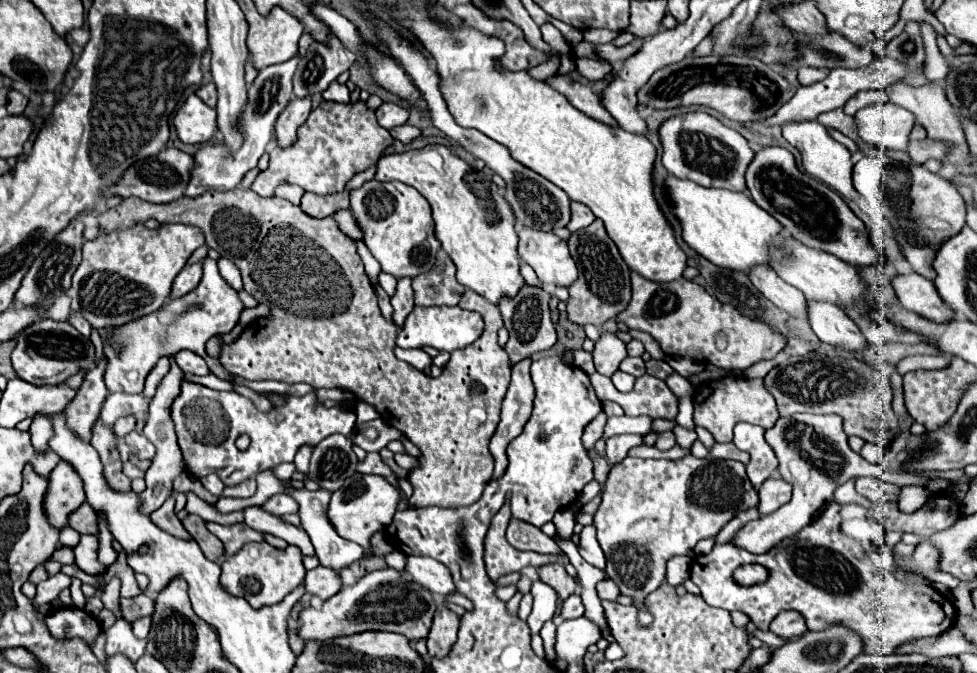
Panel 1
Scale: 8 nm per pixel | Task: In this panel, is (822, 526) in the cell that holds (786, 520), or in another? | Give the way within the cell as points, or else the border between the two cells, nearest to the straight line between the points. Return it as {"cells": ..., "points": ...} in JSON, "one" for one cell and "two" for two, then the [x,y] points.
{"cells":"two","points":[[784,540],[801,532],[801,529],[812,523],[821,514],[821,509],[825,507]]}

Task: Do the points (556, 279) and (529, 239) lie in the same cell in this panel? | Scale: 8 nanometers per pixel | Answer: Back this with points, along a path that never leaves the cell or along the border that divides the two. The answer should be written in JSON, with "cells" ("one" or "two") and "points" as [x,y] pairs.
{"cells":"one","points":[[546,259]]}

